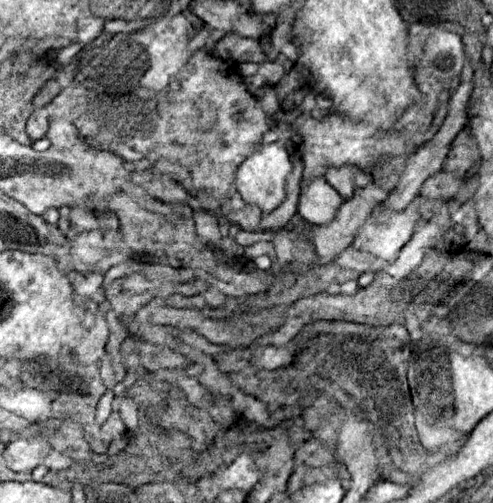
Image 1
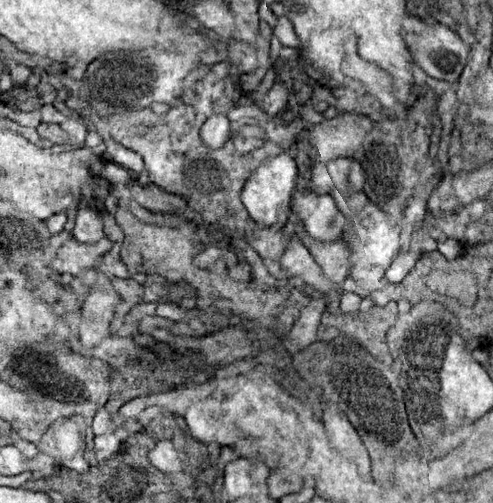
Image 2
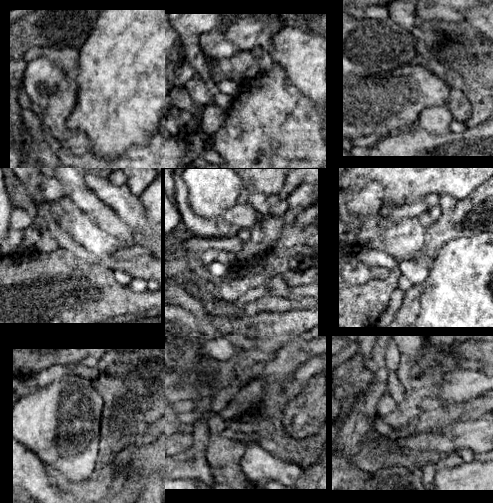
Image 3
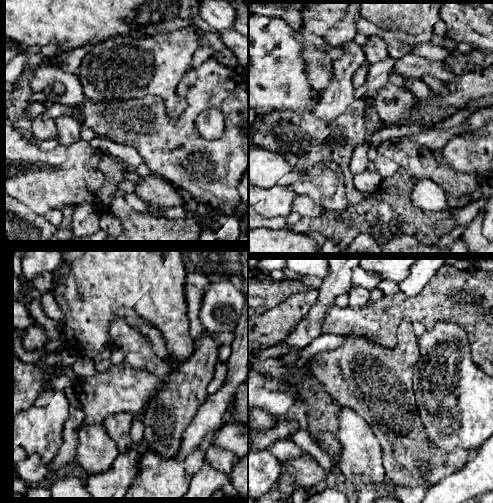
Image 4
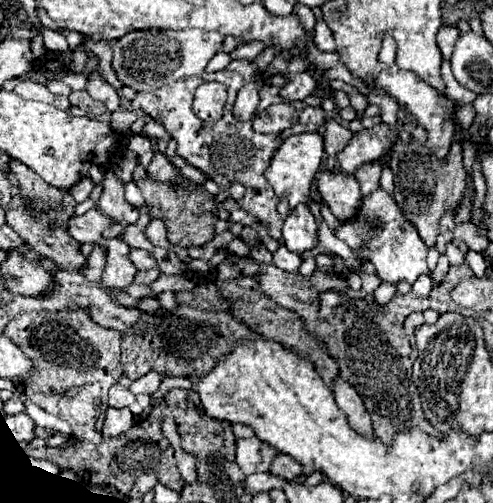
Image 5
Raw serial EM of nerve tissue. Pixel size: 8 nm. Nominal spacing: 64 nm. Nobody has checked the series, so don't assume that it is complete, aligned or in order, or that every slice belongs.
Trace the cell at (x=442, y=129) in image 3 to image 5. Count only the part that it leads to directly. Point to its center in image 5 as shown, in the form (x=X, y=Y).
(x=99, y=89)

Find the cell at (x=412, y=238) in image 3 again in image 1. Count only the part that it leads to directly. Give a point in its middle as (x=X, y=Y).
(x=86, y=250)

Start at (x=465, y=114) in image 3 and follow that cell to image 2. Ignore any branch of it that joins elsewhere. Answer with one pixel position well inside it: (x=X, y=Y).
(x=50, y=132)

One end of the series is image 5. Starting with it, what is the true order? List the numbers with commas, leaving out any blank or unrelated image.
5, 2, 4, 1, 3

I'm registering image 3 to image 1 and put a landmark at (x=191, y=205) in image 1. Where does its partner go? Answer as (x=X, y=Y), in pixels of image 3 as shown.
(x=286, y=208)

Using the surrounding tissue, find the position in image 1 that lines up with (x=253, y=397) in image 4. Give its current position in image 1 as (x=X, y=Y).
(x=245, y=386)

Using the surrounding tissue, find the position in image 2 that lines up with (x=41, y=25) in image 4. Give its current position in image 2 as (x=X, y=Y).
(x=48, y=30)

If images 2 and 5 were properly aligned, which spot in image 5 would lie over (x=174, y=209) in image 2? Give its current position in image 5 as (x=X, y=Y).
(x=200, y=184)

